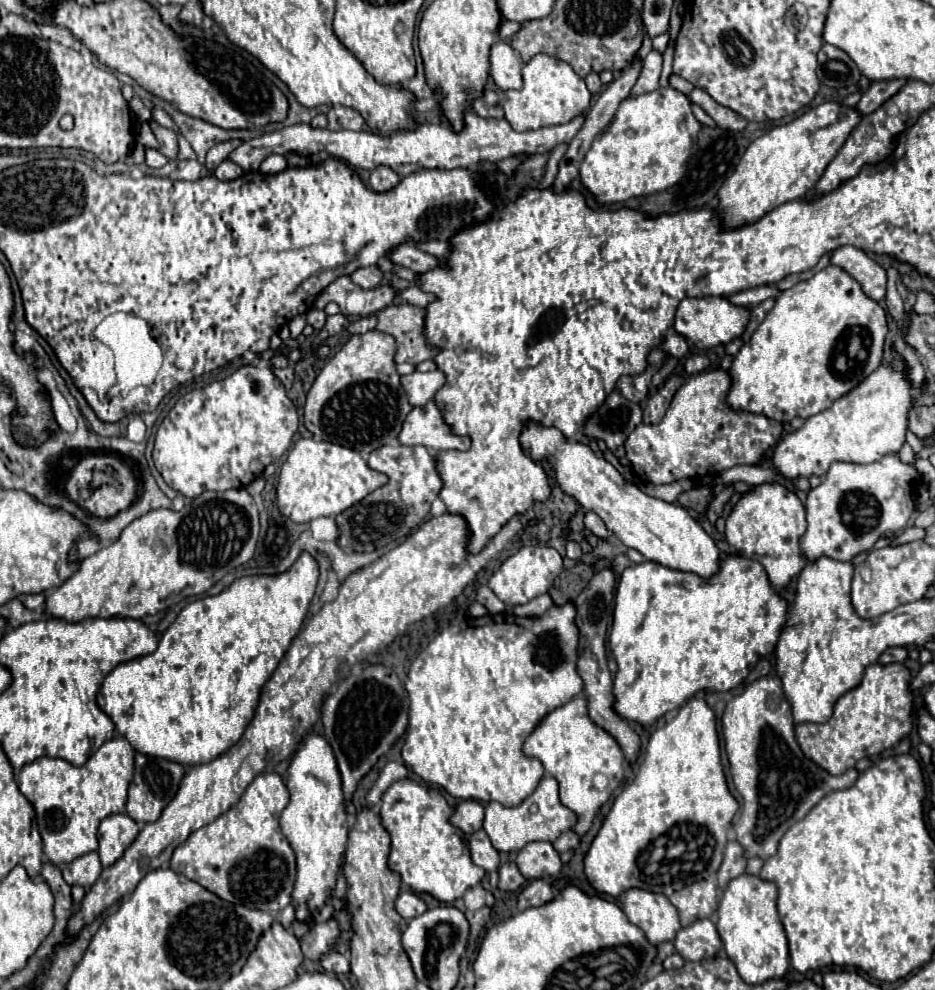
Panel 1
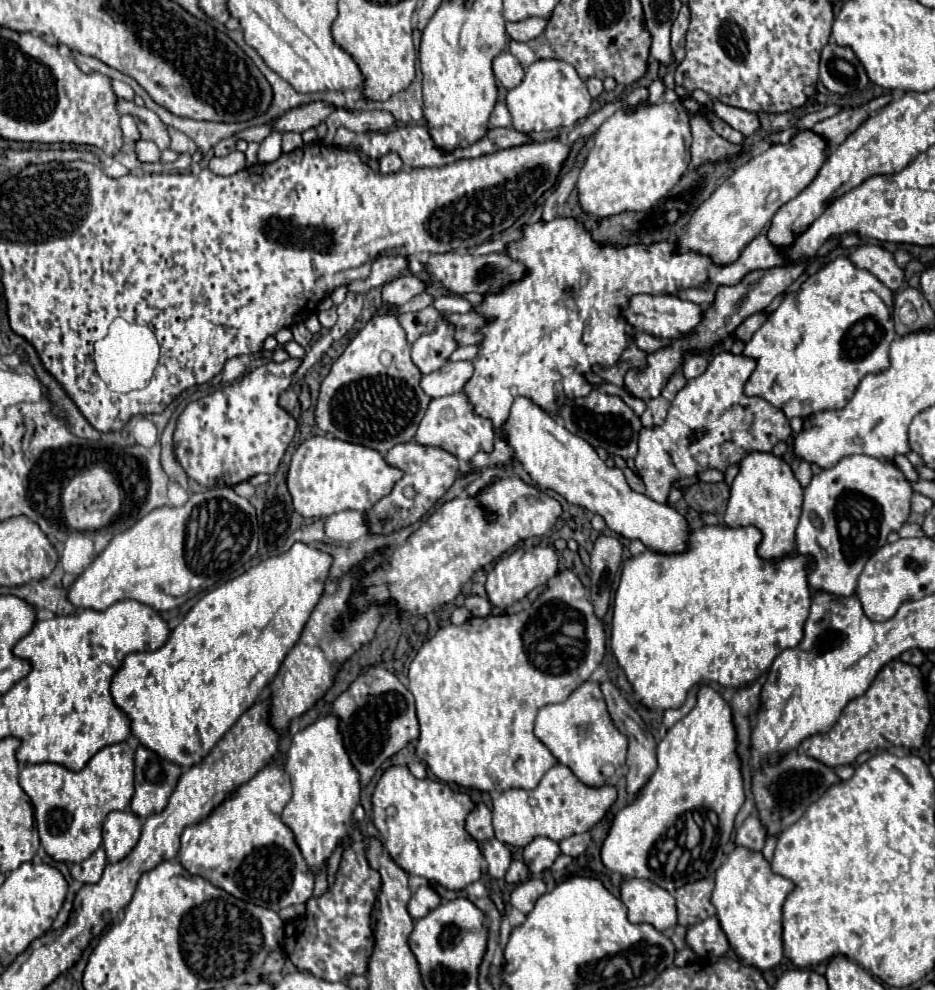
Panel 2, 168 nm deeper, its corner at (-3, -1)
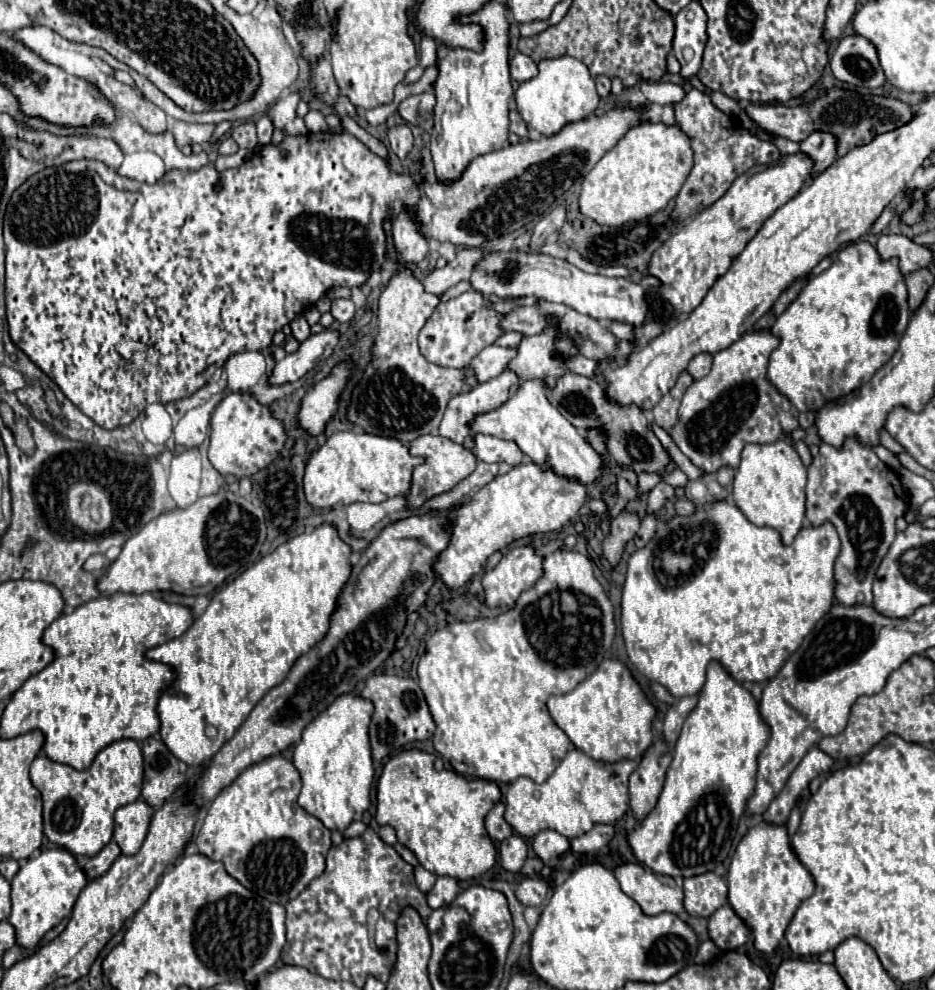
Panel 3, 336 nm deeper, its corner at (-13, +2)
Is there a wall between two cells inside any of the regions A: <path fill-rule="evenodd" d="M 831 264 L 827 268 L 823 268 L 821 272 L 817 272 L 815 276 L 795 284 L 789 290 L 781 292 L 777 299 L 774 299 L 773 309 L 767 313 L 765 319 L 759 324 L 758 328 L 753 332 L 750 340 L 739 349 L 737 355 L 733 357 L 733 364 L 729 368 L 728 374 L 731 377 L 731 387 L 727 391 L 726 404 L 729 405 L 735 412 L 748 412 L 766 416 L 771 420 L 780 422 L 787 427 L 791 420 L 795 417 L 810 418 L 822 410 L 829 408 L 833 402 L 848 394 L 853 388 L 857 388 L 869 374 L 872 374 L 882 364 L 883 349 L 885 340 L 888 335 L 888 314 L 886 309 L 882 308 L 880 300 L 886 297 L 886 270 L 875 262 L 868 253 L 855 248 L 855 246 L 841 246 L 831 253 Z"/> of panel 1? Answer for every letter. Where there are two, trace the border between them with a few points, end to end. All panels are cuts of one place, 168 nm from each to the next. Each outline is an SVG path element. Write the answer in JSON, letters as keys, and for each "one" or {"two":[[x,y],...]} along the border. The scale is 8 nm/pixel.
{"A":{"two":[[830,265],[836,265],[844,269],[860,285],[860,289],[868,297],[878,302]]}}

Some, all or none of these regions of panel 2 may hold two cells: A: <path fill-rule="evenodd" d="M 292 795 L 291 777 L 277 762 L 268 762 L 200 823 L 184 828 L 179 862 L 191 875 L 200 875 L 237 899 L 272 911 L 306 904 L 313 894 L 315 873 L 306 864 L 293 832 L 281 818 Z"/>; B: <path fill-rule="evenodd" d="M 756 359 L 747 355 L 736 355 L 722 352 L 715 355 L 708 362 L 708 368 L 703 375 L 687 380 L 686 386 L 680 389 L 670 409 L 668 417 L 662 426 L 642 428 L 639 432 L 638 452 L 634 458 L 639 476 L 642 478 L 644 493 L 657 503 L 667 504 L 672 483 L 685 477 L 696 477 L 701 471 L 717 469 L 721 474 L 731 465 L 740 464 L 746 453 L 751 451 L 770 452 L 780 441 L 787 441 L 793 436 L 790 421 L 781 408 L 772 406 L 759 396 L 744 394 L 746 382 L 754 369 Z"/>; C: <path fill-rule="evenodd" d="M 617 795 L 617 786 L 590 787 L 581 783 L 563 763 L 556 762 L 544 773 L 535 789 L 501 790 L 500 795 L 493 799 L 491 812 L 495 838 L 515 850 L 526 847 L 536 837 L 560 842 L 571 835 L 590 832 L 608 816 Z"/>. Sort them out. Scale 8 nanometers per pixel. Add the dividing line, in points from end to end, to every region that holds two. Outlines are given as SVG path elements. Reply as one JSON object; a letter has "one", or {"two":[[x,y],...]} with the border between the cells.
{"A":"one","B":"one","C":"one"}

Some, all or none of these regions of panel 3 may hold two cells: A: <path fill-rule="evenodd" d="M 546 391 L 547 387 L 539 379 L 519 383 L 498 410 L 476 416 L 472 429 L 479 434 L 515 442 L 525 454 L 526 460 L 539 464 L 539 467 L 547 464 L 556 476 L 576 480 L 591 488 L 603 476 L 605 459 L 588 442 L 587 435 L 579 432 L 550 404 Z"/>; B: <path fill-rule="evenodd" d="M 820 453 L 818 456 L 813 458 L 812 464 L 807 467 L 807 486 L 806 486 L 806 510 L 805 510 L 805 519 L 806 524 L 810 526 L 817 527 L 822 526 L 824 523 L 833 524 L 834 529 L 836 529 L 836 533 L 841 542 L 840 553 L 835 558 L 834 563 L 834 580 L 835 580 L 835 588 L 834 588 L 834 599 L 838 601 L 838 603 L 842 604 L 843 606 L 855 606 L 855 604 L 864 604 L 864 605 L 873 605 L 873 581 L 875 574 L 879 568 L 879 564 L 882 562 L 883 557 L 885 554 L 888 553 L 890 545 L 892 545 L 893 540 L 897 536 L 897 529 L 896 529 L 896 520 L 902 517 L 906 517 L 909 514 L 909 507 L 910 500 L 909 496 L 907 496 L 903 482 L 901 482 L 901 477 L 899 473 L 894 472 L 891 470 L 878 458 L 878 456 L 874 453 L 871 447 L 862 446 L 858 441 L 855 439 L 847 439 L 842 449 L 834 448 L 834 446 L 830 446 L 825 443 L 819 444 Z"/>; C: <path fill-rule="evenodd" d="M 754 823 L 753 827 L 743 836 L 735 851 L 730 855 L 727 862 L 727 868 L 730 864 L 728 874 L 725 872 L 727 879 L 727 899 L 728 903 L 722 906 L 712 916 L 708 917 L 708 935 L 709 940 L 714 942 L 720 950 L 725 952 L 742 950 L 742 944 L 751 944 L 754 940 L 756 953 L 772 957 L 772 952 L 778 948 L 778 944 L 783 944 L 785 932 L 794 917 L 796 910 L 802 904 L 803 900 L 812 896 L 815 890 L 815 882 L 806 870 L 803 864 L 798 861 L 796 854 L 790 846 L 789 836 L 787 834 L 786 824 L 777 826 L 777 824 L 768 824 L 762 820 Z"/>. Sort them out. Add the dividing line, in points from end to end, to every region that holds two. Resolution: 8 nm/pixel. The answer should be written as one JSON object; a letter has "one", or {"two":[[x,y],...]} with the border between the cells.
{"A":"one","B":"one","C":{"two":[[727,905],[730,906],[746,926],[751,939]]}}

